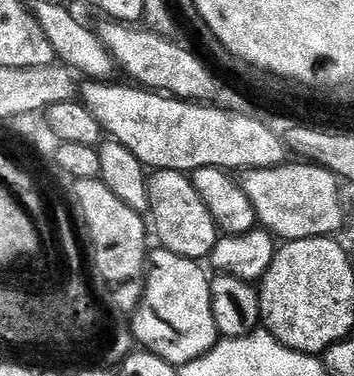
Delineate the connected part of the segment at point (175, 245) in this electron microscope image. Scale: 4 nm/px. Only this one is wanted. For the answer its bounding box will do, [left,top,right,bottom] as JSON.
[148,170,219,259]

